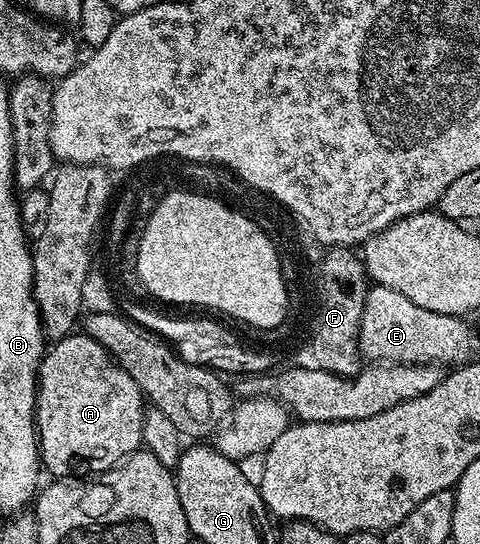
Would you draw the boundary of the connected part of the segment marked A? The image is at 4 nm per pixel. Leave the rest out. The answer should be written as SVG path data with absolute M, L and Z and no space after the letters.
M74 331L68 337L52 342L41 360L41 370L37 372L37 444L41 446L44 472L50 473L48 476L53 479L106 473L130 453L142 448L146 408L146 398L135 379L131 379L124 367L114 361L104 345L81 331Z

